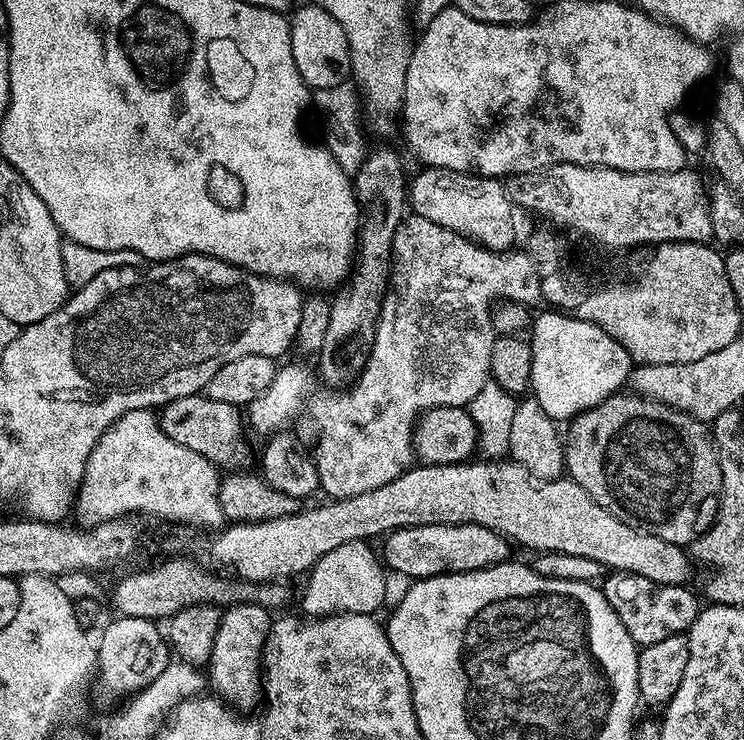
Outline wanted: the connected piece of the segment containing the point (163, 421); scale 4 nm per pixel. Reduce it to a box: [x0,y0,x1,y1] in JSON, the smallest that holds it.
[158,394,249,470]

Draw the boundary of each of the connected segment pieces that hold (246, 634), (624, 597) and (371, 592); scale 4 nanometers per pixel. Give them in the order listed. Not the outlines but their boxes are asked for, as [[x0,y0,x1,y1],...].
[[206,604,273,710],[602,571,702,646],[300,540,387,618]]

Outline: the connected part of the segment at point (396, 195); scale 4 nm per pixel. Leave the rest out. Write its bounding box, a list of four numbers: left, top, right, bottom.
[318,148,406,386]

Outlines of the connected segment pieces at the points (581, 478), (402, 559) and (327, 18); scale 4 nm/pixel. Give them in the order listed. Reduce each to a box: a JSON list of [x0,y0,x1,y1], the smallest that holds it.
[[562,390,722,546],[382,524,509,580],[290,2,352,90]]

